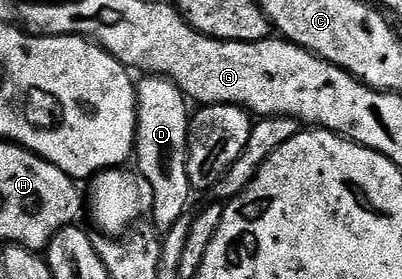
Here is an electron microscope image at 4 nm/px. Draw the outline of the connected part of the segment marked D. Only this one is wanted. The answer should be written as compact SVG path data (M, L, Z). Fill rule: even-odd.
M149 74L136 83L136 150L134 152L135 170L139 178L146 184L146 191L152 194L152 216L150 222L157 232L169 231L189 210L188 202L194 196L194 189L190 185L190 173L188 172L188 125L190 122L189 100L183 91L178 89L168 79Z

